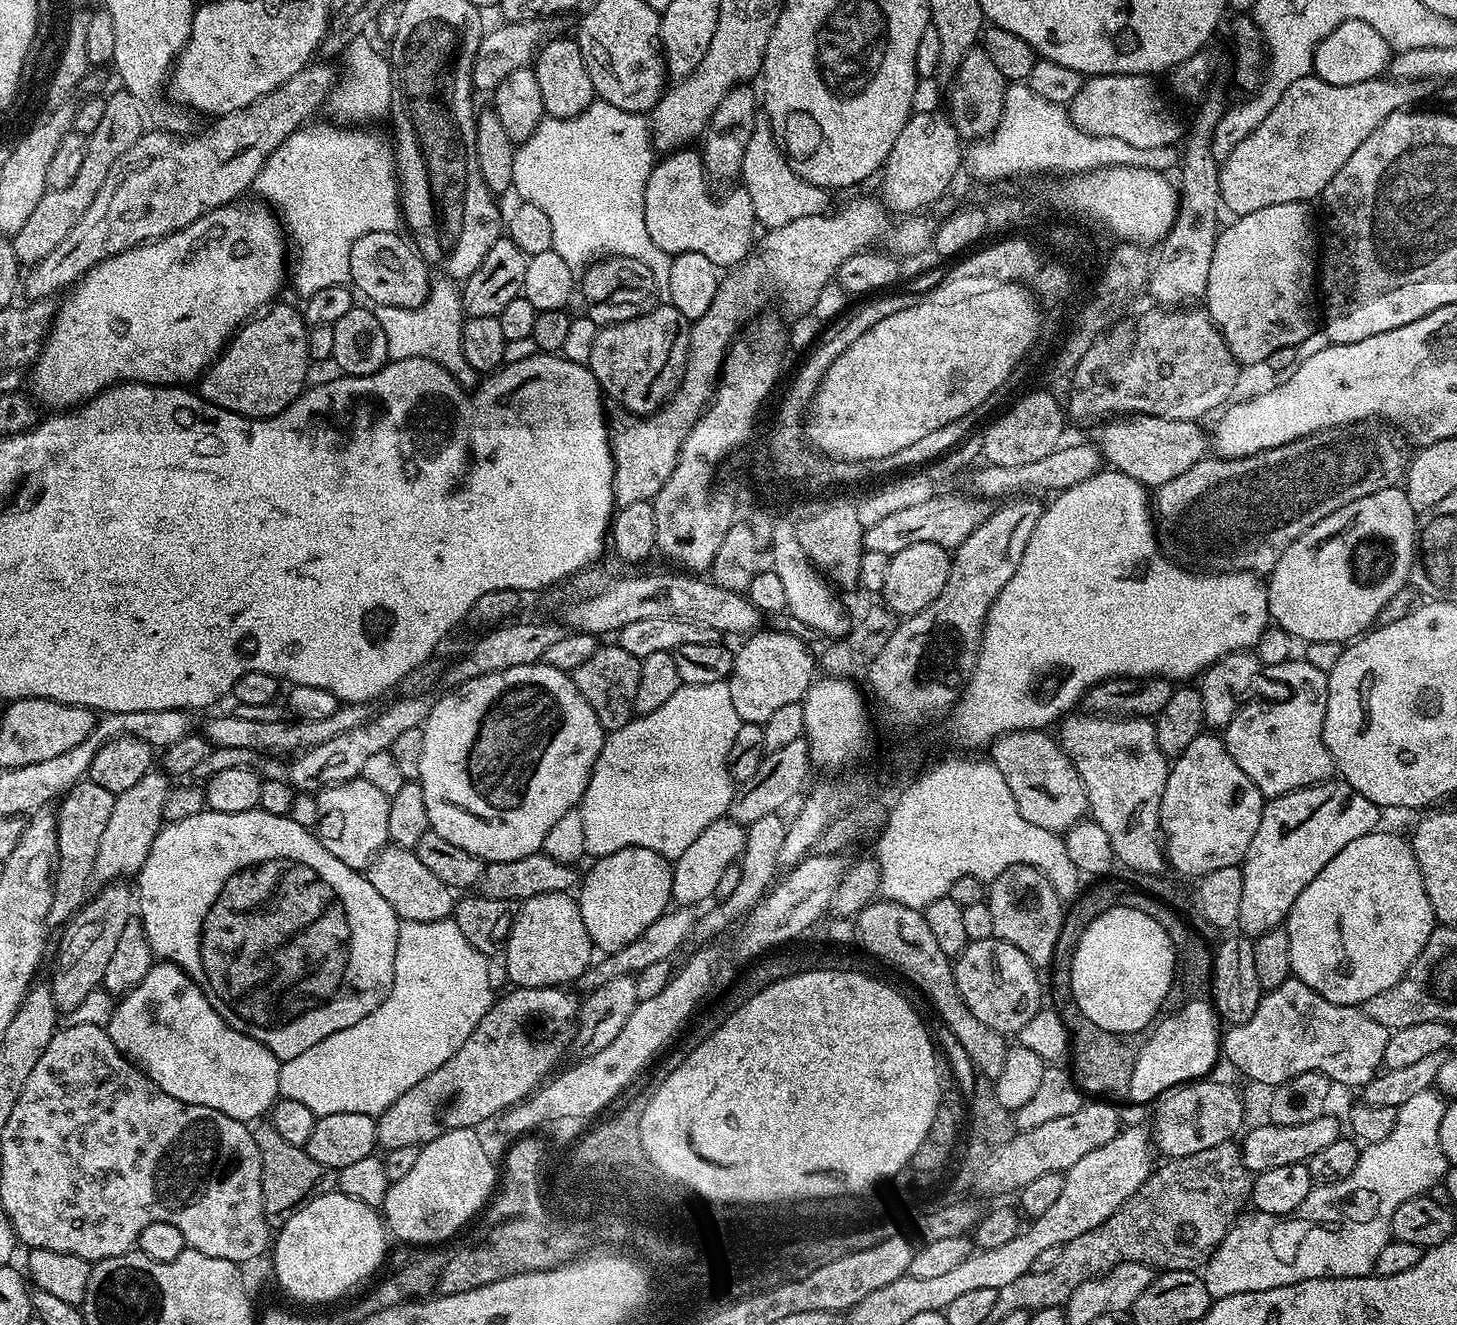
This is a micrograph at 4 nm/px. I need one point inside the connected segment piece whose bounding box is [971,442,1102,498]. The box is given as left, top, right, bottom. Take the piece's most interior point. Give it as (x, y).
(1067, 465)

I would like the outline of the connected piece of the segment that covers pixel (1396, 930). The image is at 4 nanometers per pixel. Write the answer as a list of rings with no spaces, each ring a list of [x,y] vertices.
[[[1383,830],[1354,838],[1350,846],[1338,850],[1338,854],[1318,870],[1318,878],[1298,894],[1288,915],[1292,976],[1322,994],[1326,1002],[1363,1006],[1374,994],[1390,990],[1390,986],[1403,978],[1414,958],[1422,954],[1422,946],[1426,946],[1437,924],[1411,843],[1405,837],[1403,840]]]

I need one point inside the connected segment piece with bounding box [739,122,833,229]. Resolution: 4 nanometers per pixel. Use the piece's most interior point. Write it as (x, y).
(780, 195)

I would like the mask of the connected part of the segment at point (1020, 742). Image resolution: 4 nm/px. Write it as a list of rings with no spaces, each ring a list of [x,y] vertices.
[[[1044,730],[1006,732],[990,745],[990,759],[998,766],[1002,778],[1006,778],[1006,786],[1010,786],[1010,794],[1014,794],[1014,802],[1018,802],[1022,818],[1026,818],[1026,822],[1034,822],[1034,826],[1042,826],[1042,830],[1064,834],[1085,819],[1088,795],[1074,762],[1060,749],[1059,739],[1048,734]]]

